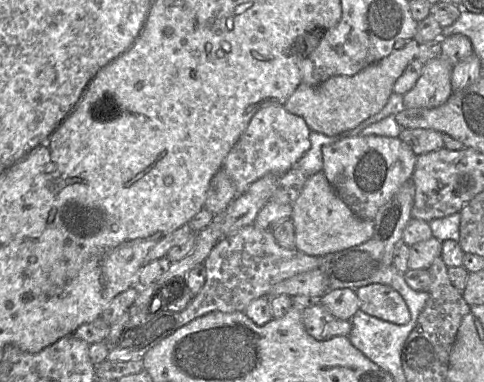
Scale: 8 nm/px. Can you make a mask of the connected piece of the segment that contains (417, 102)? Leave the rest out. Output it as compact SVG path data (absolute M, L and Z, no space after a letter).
M437 56L424 64L415 85L403 95L402 108L435 108L452 94L453 66Z

